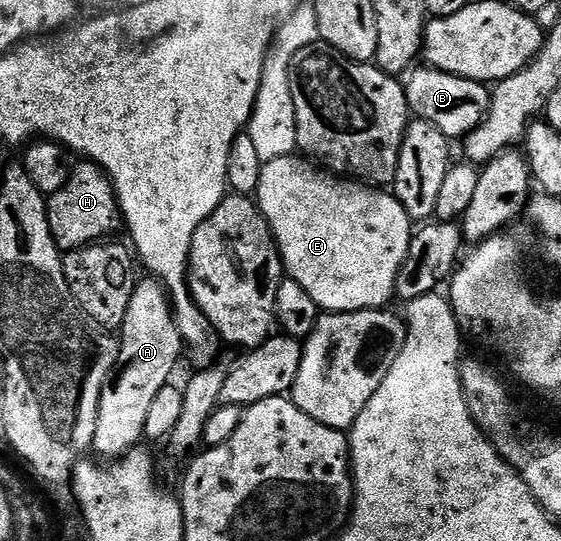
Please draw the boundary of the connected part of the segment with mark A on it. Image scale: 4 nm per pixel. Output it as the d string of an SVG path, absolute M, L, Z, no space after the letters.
M143 276L135 283L135 291L133 292L133 300L129 300L129 312L125 312L125 320L121 327L121 337L119 338L119 361L117 369L112 373L107 386L103 390L101 396L101 408L97 408L97 432L93 436L93 444L91 450L94 453L99 453L98 457L103 460L118 460L127 454L130 450L136 449L140 445L139 441L144 441L145 435L143 429L145 428L145 420L149 416L149 407L153 404L153 400L157 397L157 392L161 392L161 388L165 388L172 381L171 373L175 370L175 365L179 362L179 357L185 354L185 347L183 345L183 337L181 332L177 332L177 324L171 320L171 300L165 296L162 282L156 282L150 276Z

